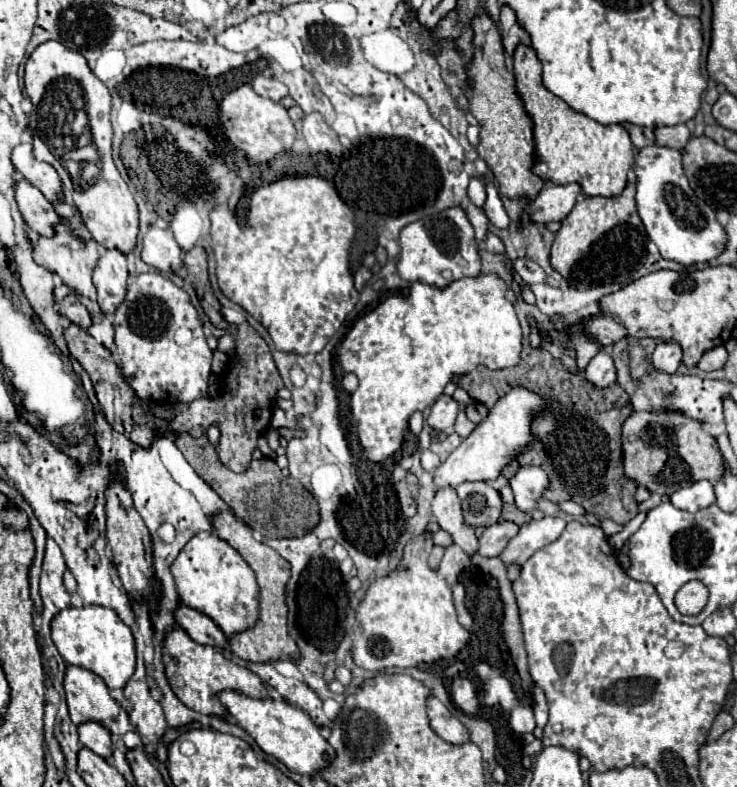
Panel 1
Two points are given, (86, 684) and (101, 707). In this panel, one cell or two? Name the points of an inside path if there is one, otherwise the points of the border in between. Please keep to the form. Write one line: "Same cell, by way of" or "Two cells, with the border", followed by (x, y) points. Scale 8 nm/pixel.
Same cell, by way of (98, 695)

